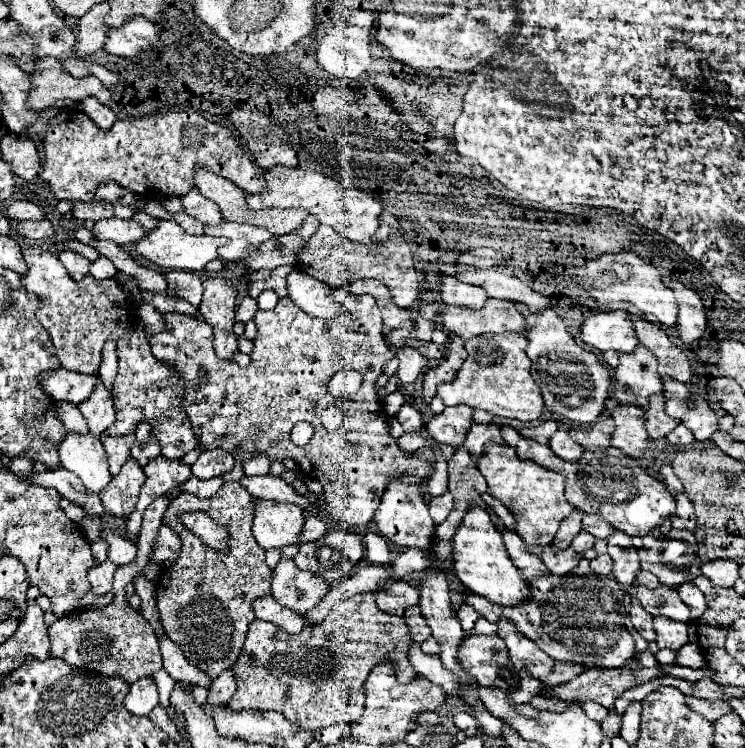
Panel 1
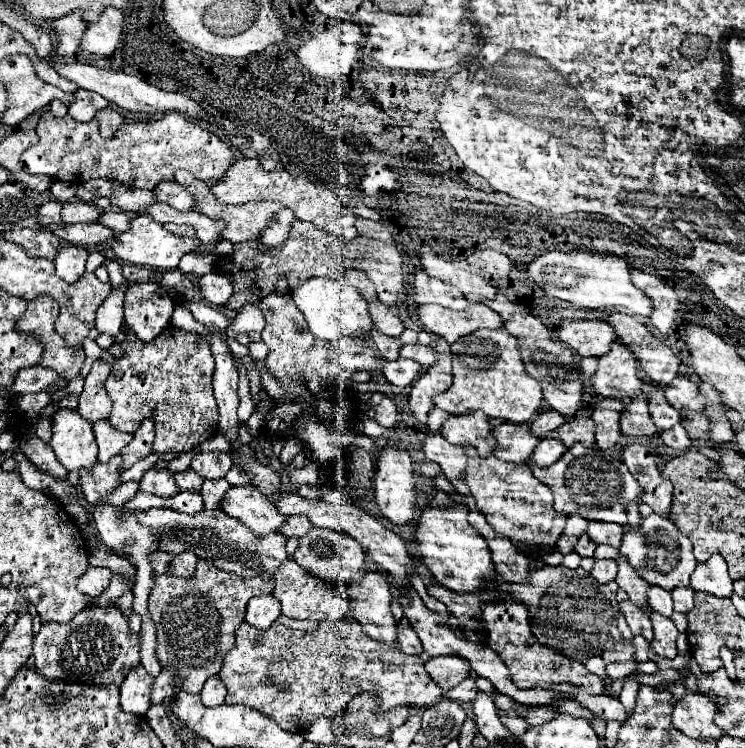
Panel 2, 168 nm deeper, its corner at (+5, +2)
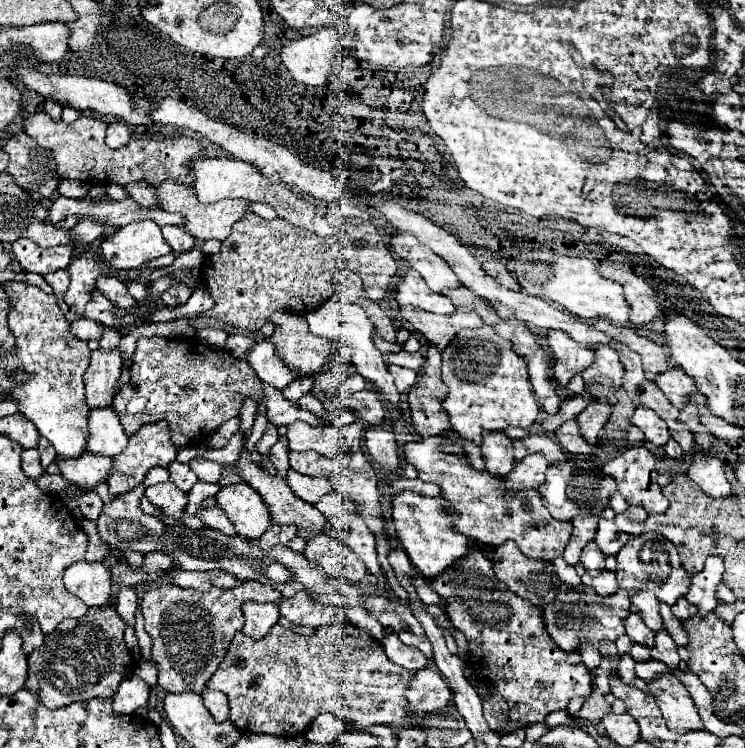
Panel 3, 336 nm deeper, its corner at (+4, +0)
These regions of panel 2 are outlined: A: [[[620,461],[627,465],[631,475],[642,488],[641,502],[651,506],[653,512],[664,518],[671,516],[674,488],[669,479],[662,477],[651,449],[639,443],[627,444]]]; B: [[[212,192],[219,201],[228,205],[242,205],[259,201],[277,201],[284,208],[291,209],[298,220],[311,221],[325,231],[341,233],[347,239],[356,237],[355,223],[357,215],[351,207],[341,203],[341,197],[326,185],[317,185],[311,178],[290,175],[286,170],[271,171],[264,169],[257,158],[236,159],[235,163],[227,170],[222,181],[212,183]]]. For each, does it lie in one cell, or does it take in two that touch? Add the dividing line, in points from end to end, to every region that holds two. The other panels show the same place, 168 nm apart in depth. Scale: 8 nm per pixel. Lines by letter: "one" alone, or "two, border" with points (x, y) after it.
A: one
B: one

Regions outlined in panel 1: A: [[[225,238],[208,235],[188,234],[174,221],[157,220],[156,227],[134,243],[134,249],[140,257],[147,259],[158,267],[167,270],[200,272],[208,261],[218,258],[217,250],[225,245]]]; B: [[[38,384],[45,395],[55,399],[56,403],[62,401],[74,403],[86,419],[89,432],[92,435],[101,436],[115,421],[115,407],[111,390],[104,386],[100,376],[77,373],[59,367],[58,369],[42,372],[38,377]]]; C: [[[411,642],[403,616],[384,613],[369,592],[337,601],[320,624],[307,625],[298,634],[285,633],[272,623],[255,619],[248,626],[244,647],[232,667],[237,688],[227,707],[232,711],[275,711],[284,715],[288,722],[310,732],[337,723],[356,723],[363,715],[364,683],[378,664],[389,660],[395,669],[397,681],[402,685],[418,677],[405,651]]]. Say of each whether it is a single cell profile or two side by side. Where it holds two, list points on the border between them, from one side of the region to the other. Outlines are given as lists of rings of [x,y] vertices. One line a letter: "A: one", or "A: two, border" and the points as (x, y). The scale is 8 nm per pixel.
A: one
B: two, border (98, 376), (88, 396), (76, 405)
C: one

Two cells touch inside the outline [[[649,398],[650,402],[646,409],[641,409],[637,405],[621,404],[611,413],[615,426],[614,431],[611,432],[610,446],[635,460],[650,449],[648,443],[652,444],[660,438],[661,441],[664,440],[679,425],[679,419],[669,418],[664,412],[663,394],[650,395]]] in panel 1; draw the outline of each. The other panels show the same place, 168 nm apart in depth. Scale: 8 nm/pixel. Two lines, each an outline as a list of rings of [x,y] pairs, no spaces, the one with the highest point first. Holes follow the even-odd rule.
[[[663,394],[650,395],[650,402],[644,410],[645,431],[652,442],[661,441],[679,425],[679,419],[669,418],[664,412]]]
[[[618,405],[611,413],[614,431],[611,432],[610,446],[622,451],[635,460],[643,456],[652,444],[645,431],[644,410],[637,405]]]

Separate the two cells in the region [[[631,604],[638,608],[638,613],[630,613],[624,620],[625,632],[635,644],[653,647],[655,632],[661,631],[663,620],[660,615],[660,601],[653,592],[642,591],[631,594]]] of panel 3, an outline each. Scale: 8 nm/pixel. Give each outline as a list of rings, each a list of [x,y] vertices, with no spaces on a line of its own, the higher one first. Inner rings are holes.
[[[642,591],[631,594],[631,604],[638,608],[638,615],[644,620],[644,624],[647,625],[652,631],[661,631],[663,626],[663,620],[660,615],[660,601],[655,597],[653,592]]]
[[[630,613],[628,618],[624,620],[625,632],[627,637],[630,638],[635,644],[640,643],[644,647],[653,647],[655,631],[649,629],[644,624],[644,620],[641,619],[637,613]]]

